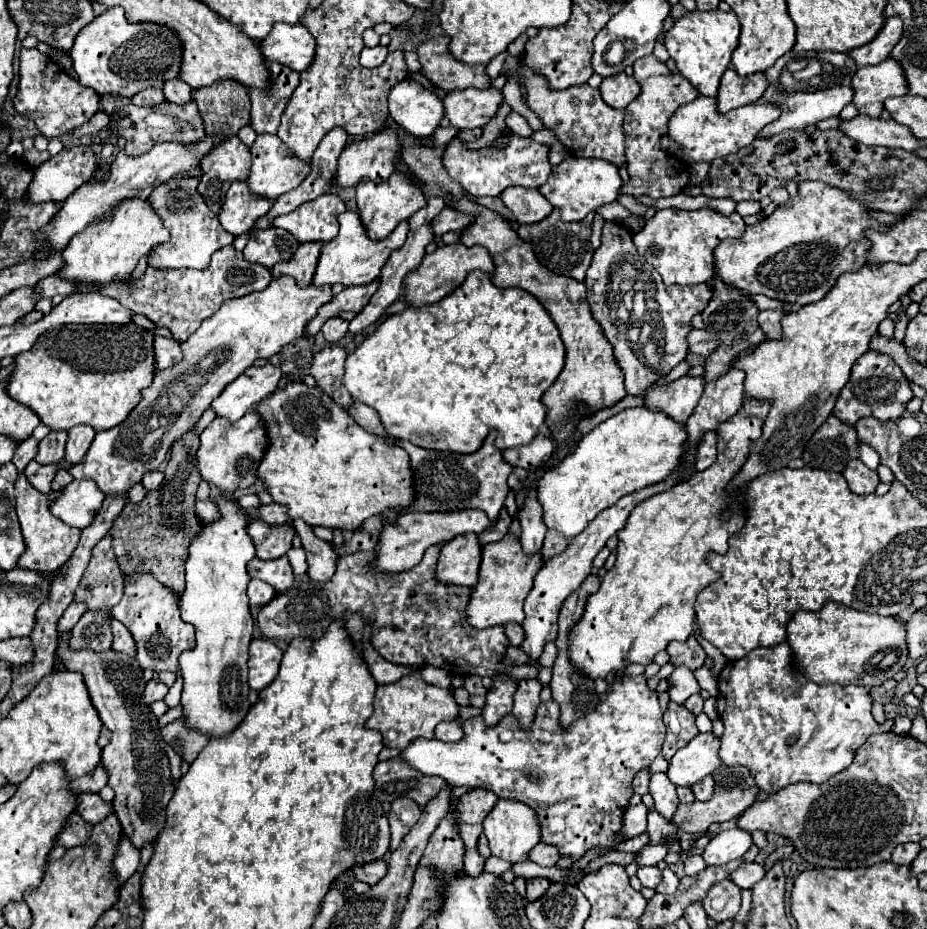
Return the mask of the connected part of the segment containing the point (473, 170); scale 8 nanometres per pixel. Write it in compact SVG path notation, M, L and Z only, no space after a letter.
M516 134L508 136L506 148L494 148L494 144L470 152L466 150L464 142L460 138L454 138L450 146L444 152L442 158L448 174L460 182L468 194L480 198L480 196L500 196L508 186L524 186L524 188L540 188L550 172L552 166L548 162L548 146L534 142L532 138L522 138Z

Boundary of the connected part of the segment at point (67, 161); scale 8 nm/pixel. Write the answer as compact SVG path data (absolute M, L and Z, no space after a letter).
M76 146L76 148L62 150L60 154L52 156L48 162L44 162L42 166L38 166L34 170L34 178L32 178L30 188L28 188L28 202L36 202L36 204L40 204L40 202L64 202L76 188L94 180L94 174L98 168L100 168L100 164L90 148Z

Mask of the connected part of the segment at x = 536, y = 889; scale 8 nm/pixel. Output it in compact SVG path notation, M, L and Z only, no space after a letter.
M530 878L526 884L526 900L528 902L538 900L548 890L548 886L550 886L548 878Z

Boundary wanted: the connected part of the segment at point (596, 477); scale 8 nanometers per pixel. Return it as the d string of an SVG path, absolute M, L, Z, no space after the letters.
M646 404L624 408L580 438L578 446L560 464L538 480L538 500L544 508L544 524L566 538L578 536L602 510L622 496L666 480L680 464L688 440L686 424L674 422Z

